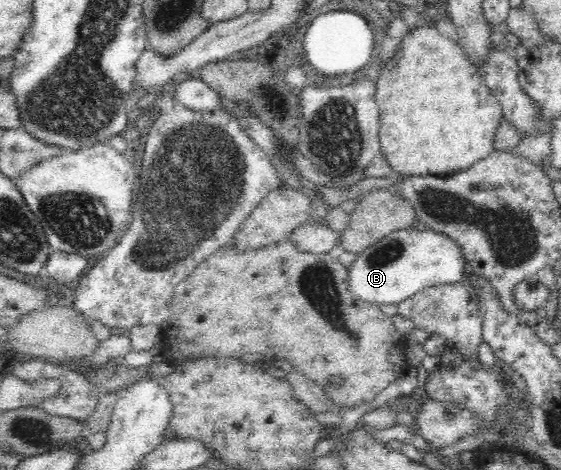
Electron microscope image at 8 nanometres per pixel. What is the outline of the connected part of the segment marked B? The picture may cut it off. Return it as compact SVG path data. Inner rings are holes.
M414 228L400 229L378 241L367 251L359 253L357 261L350 267L351 291L365 301L376 301L381 304L399 304L400 301L415 293L435 287L436 285L458 284L470 273L469 261L463 254L463 245L445 233L425 228L424 231Z

